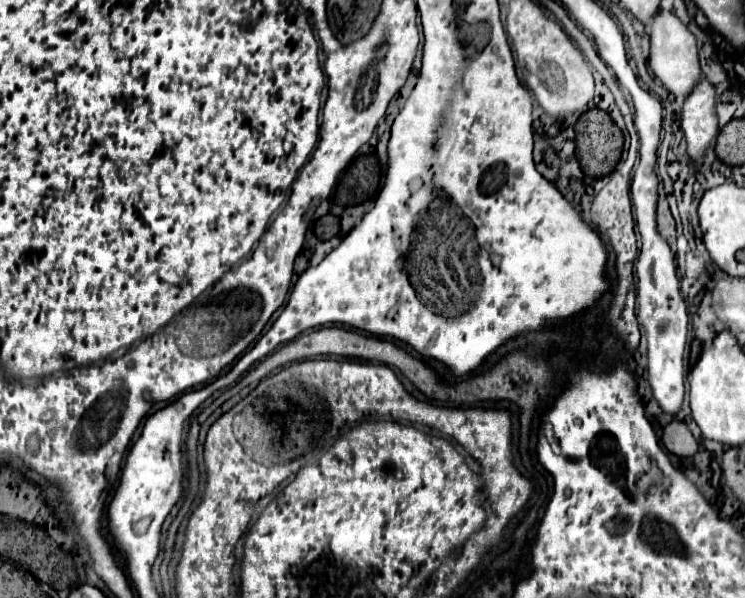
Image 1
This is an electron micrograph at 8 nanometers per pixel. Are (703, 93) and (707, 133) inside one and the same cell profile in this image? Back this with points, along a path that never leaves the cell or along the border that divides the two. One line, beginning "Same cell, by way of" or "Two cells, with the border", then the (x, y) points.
Same cell, by way of (707, 113)

